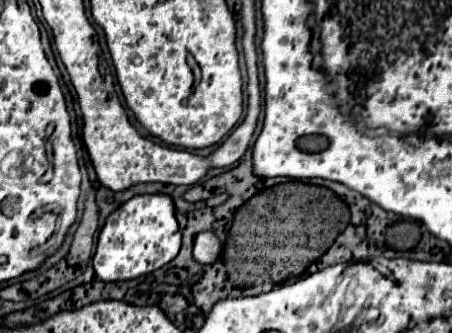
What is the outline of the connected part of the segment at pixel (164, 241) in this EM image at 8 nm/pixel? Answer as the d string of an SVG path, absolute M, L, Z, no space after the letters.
M166 193L134 195L106 217L94 253L94 271L102 281L124 281L160 269L180 251L182 233L176 221L174 199Z

